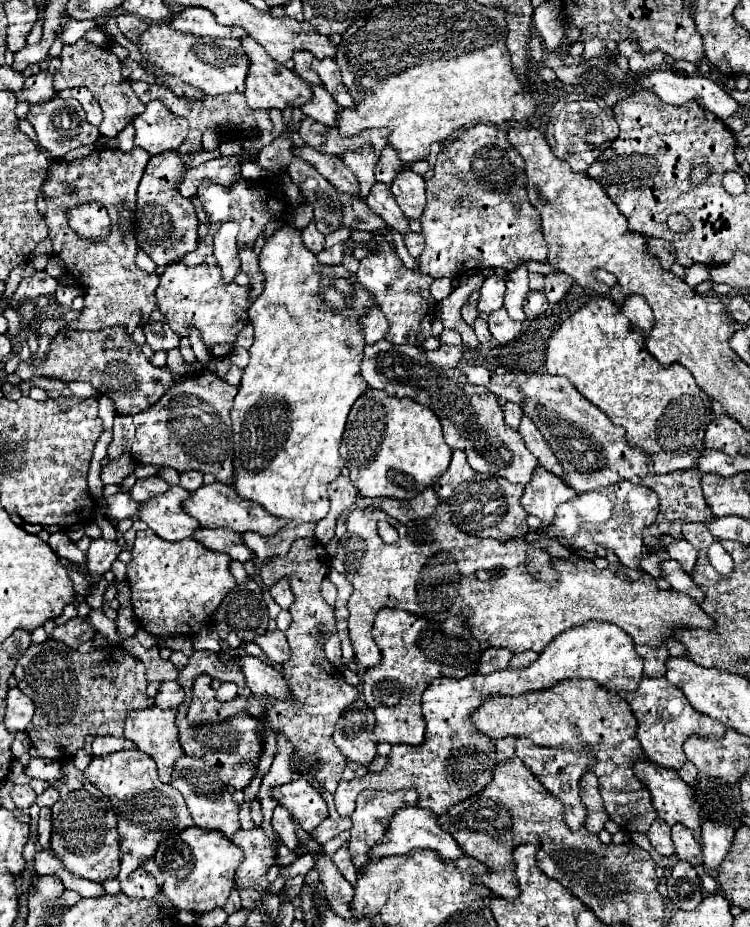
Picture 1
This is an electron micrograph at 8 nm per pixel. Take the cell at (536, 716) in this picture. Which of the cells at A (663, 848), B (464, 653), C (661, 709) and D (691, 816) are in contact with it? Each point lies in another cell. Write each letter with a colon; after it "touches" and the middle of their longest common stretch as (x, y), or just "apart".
A: touches (650, 824)
B: apart
C: touches (636, 723)
D: touches (645, 786)

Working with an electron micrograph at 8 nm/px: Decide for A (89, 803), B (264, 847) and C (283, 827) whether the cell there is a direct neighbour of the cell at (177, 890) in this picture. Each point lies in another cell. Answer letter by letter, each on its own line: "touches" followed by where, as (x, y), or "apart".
A: apart
B: touches (241, 861)
C: apart

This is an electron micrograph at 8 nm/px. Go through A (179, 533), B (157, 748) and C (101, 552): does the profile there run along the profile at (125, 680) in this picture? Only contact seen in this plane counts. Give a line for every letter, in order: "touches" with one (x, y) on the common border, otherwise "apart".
A: apart
B: touches (130, 712)
C: apart

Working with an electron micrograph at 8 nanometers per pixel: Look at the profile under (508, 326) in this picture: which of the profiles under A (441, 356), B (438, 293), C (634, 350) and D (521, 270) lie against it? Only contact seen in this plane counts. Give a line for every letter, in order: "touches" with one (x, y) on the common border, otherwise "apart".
A: apart
B: apart
C: touches (515, 337)
D: touches (510, 316)

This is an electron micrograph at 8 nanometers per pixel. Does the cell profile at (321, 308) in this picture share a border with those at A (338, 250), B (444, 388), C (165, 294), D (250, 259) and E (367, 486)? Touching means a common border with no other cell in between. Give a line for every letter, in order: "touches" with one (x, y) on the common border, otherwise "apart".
A: touches (326, 264)
B: touches (360, 367)
C: touches (247, 312)
D: touches (264, 278)
E: touches (345, 427)

